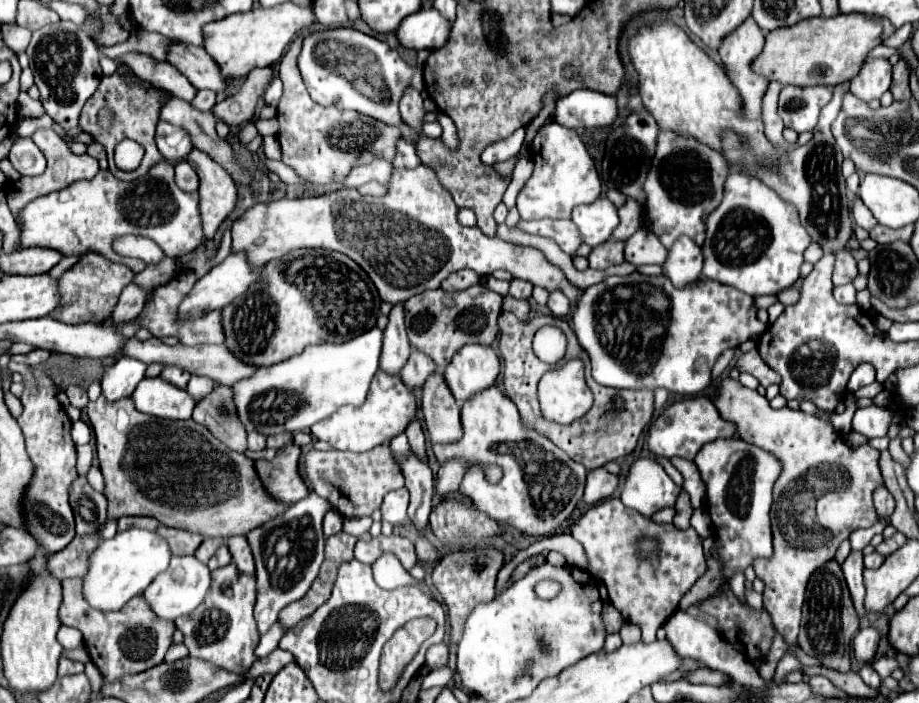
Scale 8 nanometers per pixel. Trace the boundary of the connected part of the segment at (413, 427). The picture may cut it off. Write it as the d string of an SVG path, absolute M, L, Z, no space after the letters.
M416 419L410 421L410 425L408 425L408 429L406 429L406 435L408 435L408 439L410 439L412 451L418 453L418 457L420 457L424 463L428 463L426 453L424 453L424 433L422 433L422 427L420 427L420 423L418 423Z

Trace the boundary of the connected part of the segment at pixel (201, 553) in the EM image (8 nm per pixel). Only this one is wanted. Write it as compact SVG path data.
M208 537L208 539L202 541L200 549L196 551L196 557L198 557L202 563L208 563L208 559L210 559L222 545L226 545L226 539L222 539L222 537Z

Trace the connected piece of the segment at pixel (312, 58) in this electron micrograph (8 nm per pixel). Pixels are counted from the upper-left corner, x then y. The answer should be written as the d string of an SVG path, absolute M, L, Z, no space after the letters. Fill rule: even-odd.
M346 27L316 31L310 33L302 43L302 51L298 55L298 69L302 73L310 97L316 103L348 111L352 109L384 125L398 127L402 137L406 141L412 141L414 145L420 141L422 133L416 129L408 129L398 111L398 101L408 81L412 81L418 89L422 89L422 69L410 67L384 41L378 41L376 37Z

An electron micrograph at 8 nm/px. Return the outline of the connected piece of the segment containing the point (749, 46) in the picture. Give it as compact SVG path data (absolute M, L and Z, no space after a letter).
M750 17L750 21L744 21L744 25L740 29L736 29L736 33L730 33L722 41L722 45L718 49L722 65L724 65L726 73L728 73L728 79L732 81L732 85L738 89L738 93L742 97L742 111L740 111L740 115L744 119L760 119L762 117L762 101L764 101L764 95L768 91L770 81L766 77L762 77L762 75L758 75L752 69L752 63L762 53L762 47L764 47L764 35L762 35L760 27Z

